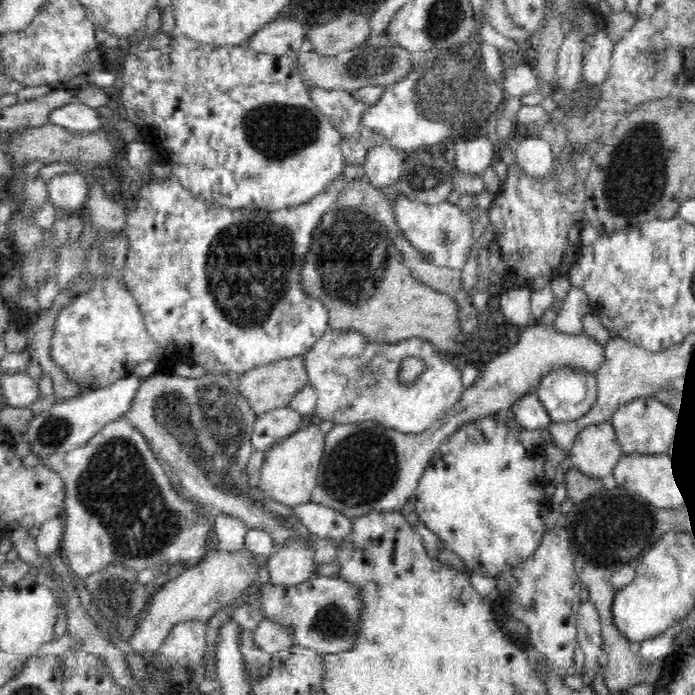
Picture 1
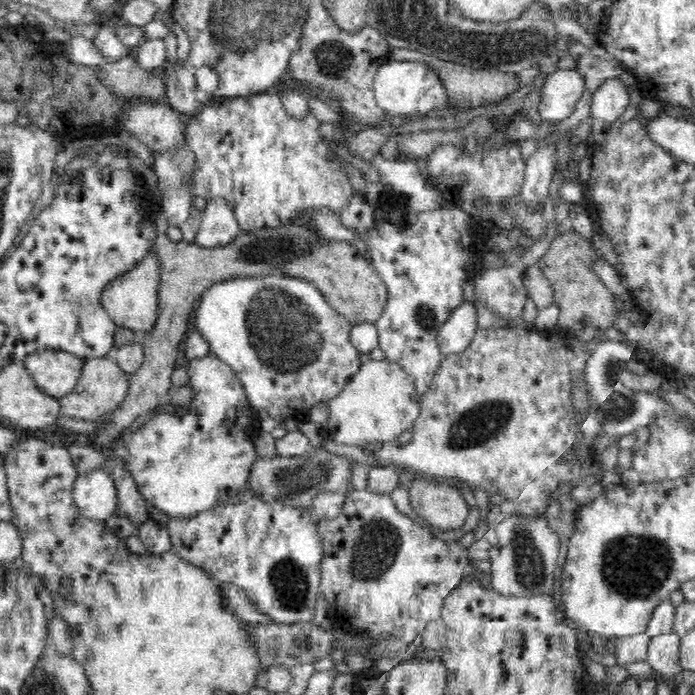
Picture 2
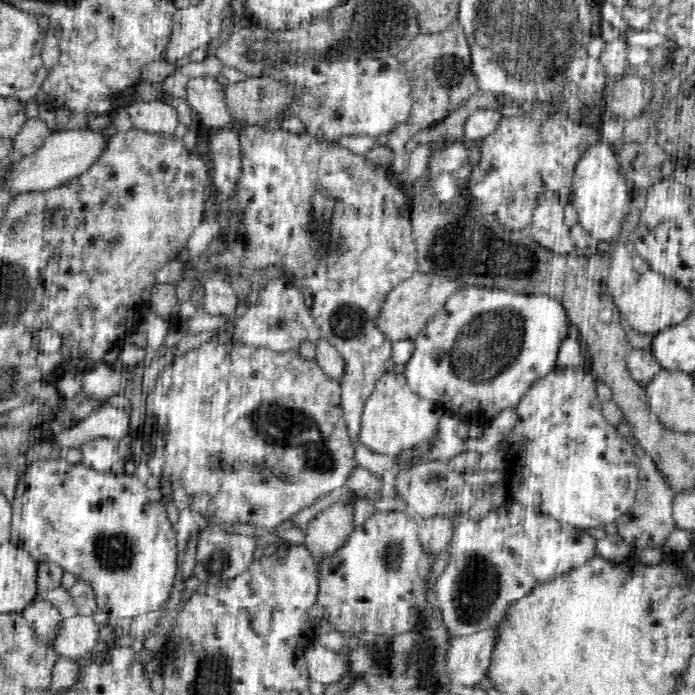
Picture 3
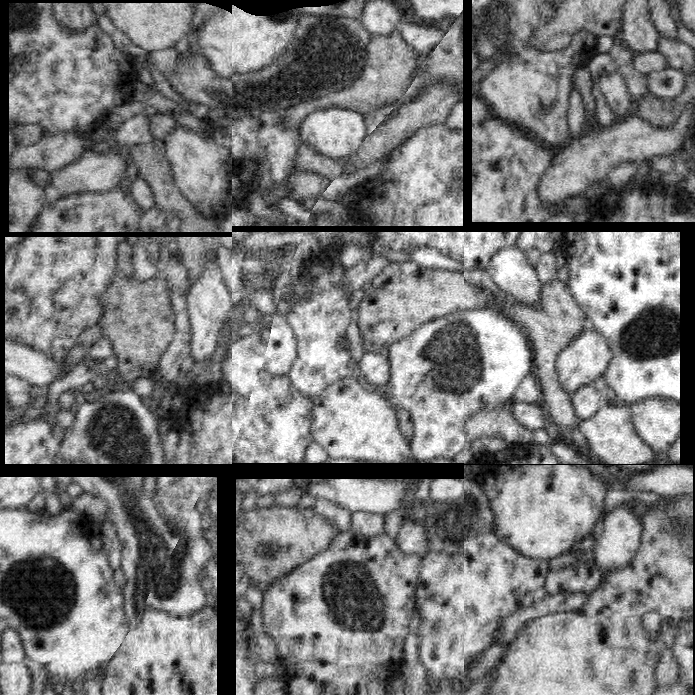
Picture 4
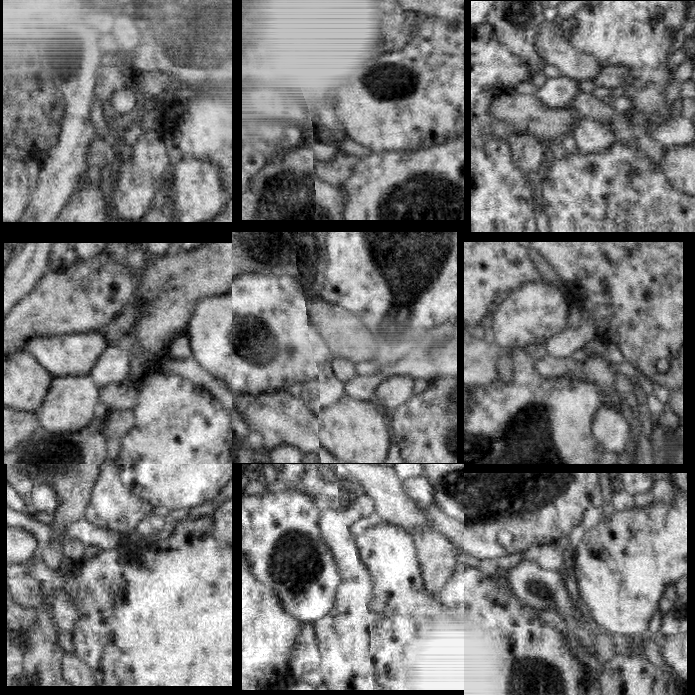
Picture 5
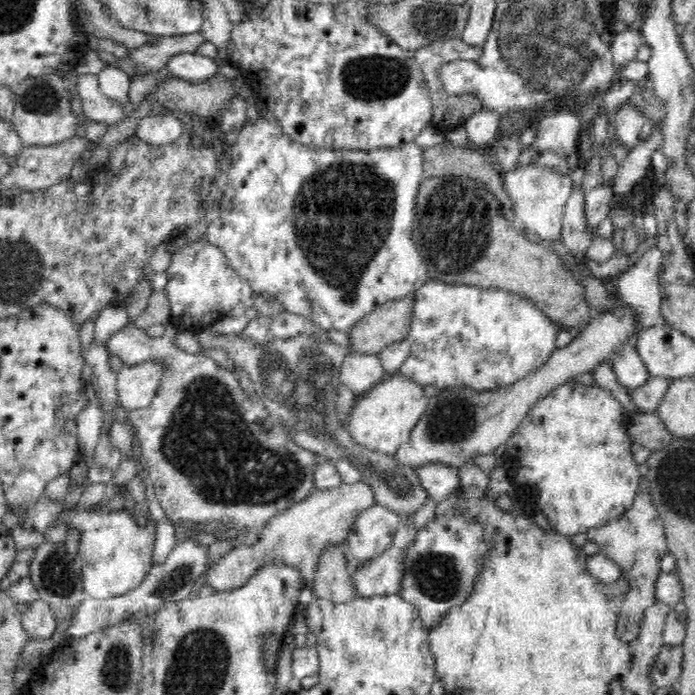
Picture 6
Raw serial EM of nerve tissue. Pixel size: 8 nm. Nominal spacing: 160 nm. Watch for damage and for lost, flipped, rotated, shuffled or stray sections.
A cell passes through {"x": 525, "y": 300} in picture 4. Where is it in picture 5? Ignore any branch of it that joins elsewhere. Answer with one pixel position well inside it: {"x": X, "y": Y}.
{"x": 199, "y": 194}

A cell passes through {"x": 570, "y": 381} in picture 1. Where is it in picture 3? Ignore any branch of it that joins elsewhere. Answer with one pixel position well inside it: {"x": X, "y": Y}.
{"x": 675, "y": 236}

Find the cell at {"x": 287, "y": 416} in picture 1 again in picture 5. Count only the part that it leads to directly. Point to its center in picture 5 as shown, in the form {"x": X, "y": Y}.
{"x": 390, "y": 393}

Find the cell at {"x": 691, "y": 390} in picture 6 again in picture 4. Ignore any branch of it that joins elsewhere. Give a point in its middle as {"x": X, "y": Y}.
{"x": 612, "y": 434}

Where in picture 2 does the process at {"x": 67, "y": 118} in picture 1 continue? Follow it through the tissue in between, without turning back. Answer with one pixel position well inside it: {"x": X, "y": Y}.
{"x": 563, "y": 88}

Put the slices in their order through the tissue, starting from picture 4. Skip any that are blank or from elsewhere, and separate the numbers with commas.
4, 2, 3, 5, 6, 1

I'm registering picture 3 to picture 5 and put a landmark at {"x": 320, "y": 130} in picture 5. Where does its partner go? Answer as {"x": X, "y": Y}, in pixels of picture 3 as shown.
{"x": 427, "y": 125}

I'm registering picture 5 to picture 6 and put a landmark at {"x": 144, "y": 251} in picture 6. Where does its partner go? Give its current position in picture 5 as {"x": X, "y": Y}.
{"x": 597, "y": 285}

